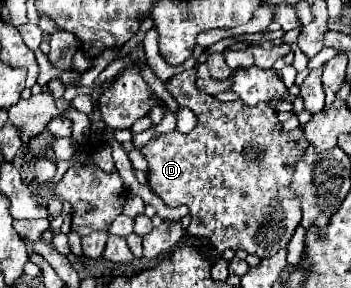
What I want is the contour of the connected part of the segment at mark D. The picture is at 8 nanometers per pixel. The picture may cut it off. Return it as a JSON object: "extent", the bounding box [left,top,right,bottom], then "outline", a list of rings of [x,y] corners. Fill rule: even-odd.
{"extent":[141,70,309,258],"outline":[[[195,70],[171,76],[169,80],[165,80],[165,88],[181,106],[193,110],[193,114],[197,116],[197,126],[189,134],[181,134],[177,130],[169,134],[159,134],[141,148],[149,162],[147,182],[151,190],[171,208],[179,204],[189,206],[189,234],[209,238],[209,242],[219,252],[225,252],[227,248],[243,248],[249,254],[267,258],[285,248],[297,224],[301,222],[301,202],[295,198],[289,184],[295,160],[309,146],[307,138],[303,134],[283,134],[277,112],[269,104],[223,104],[215,96],[199,92],[195,88]]]}

